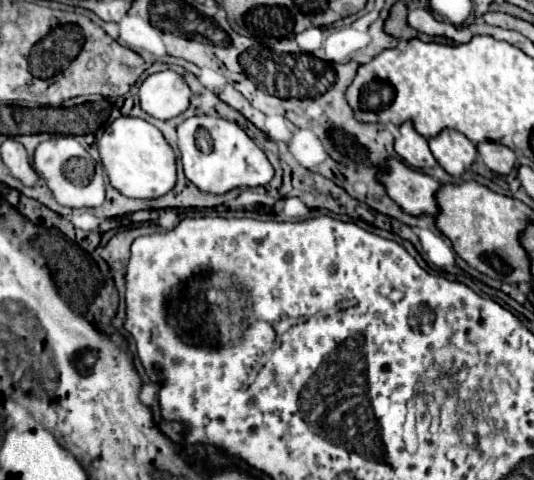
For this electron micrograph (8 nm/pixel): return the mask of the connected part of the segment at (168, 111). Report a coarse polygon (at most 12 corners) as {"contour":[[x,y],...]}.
{"contour":[[172,70],[140,84],[140,108],[160,120],[182,114],[190,88]]}

